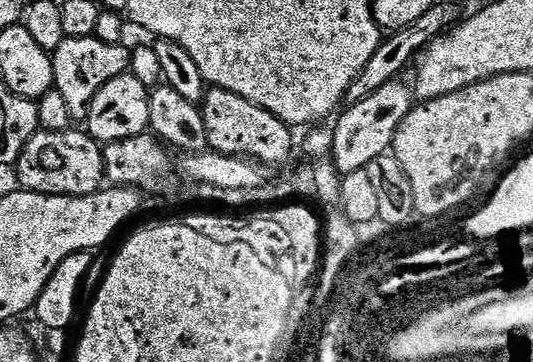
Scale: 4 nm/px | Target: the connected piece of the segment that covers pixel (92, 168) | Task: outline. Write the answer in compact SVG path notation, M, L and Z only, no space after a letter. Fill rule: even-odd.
M71 129L65 133L42 133L33 140L34 156L22 154L16 164L18 179L27 191L34 191L37 195L73 195L75 197L93 197L103 190L107 182L106 159L103 148L89 134L77 135L77 130Z

